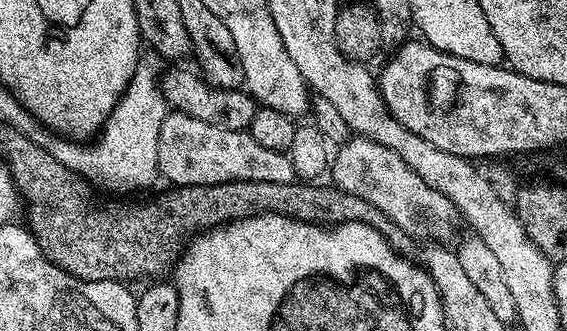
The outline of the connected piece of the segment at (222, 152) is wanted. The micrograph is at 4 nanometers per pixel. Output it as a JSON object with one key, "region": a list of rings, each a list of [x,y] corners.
{"region":[[[166,112],[163,125],[159,127],[159,149],[157,151],[157,172],[169,180],[173,187],[182,185],[214,185],[228,181],[262,181],[263,183],[291,183],[295,179],[293,164],[288,152],[271,151],[259,143],[248,131],[211,127],[203,119],[195,119],[187,113]]]}

